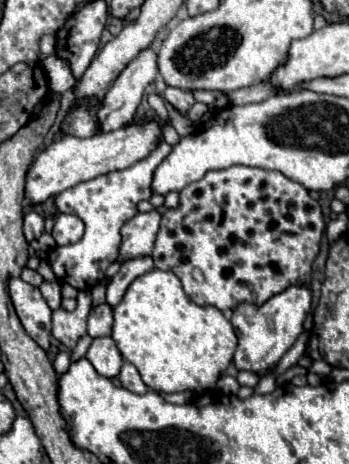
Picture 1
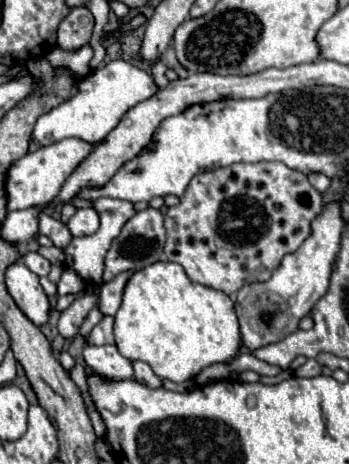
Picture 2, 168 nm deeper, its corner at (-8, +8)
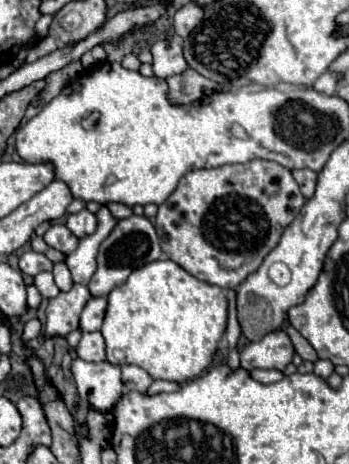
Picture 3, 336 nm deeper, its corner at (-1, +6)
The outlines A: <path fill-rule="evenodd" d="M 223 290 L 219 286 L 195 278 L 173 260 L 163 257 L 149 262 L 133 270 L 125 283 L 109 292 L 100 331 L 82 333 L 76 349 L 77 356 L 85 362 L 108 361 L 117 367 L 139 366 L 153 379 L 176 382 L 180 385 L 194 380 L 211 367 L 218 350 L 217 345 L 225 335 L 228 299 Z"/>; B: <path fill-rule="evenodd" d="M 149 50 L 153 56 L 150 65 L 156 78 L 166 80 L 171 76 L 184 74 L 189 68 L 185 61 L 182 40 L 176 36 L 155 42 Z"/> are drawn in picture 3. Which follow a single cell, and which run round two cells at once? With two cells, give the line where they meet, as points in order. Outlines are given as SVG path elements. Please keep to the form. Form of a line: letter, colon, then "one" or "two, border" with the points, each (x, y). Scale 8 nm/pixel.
A: two, border (100, 331), (104, 341), (106, 360)
B: one

